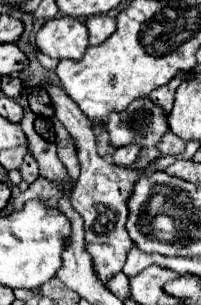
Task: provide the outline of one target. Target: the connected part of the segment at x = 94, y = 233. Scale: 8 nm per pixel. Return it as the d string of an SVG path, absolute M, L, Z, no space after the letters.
M44 84L44 90L48 92L52 106L54 106L54 116L64 124L64 128L72 134L76 148L78 148L78 160L82 166L80 178L74 184L72 192L72 206L80 216L84 218L84 230L86 230L86 248L94 258L94 270L102 282L108 280L108 276L114 276L116 272L122 270L122 264L126 262L126 252L132 248L132 240L124 228L128 208L126 208L126 198L134 188L134 182L142 174L142 170L126 170L114 164L108 164L104 158L96 154L96 140L94 132L90 128L90 122L86 116L80 112L80 108L66 96L66 92L58 84Z

